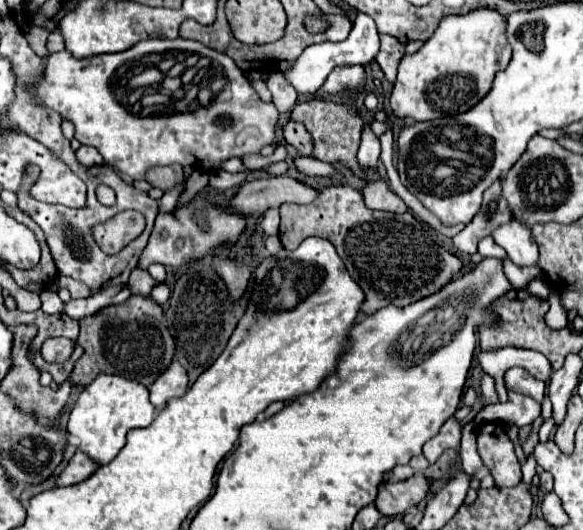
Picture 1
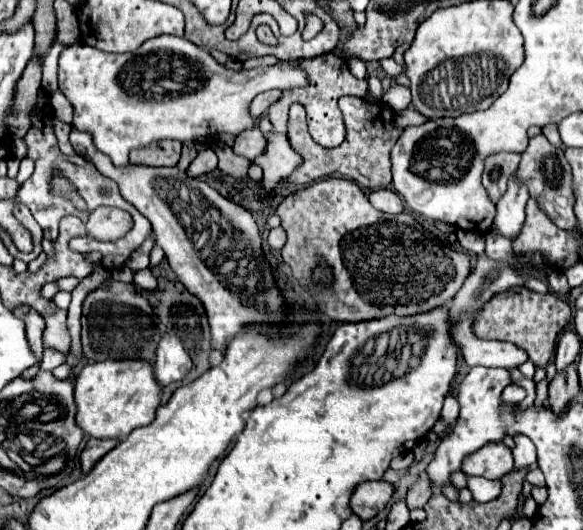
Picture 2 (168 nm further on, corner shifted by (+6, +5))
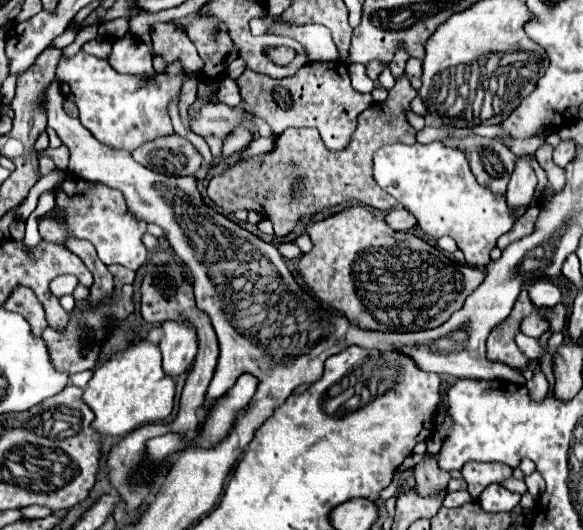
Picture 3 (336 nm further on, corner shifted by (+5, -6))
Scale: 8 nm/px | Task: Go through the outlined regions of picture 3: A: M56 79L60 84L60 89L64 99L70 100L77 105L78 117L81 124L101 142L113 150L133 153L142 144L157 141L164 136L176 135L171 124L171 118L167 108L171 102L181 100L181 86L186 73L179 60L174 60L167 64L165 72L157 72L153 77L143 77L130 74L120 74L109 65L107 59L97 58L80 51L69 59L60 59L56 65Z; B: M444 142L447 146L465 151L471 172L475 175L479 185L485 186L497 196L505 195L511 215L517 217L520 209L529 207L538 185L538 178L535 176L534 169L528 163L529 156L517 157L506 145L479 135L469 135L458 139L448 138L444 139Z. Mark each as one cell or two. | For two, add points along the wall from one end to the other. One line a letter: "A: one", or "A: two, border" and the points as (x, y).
A: one
B: two, border (518, 157), (510, 176), (504, 194)

